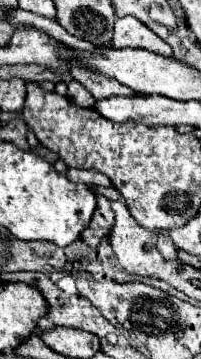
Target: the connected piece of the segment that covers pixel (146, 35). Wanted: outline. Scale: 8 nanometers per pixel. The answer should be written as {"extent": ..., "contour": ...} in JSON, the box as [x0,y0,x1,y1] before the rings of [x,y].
{"extent":[111,16,173,56],"contour":[[[135,16],[117,18],[111,44],[117,46],[117,48],[143,48],[143,50],[149,50],[149,52],[165,54],[165,56],[169,56],[173,52],[171,46],[165,40],[161,40],[153,30],[149,30]]]}

